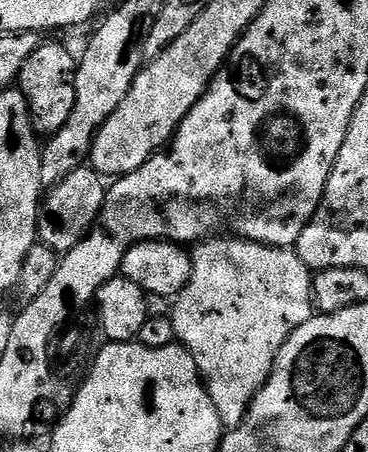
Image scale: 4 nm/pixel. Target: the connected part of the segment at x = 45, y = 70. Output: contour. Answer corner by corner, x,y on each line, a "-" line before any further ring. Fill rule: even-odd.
41,42
30,57
26,57
26,65
22,65
18,80
18,90
28,102
28,116
32,118
32,127
37,136
51,137
70,121
70,113
74,113
74,77
76,76
77,56
71,55
60,43

